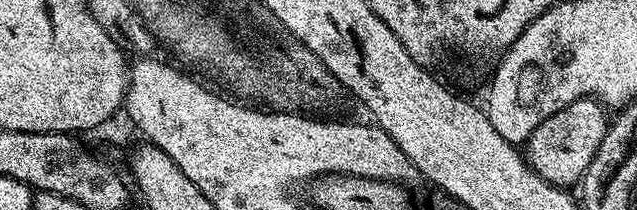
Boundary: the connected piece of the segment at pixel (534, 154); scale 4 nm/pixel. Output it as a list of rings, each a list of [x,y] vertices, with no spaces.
[[[581,97],[562,109],[555,109],[550,117],[543,119],[535,131],[531,131],[529,140],[524,142],[523,156],[544,181],[556,187],[576,186],[581,176],[591,167],[599,143],[607,128],[606,106],[591,97]]]

